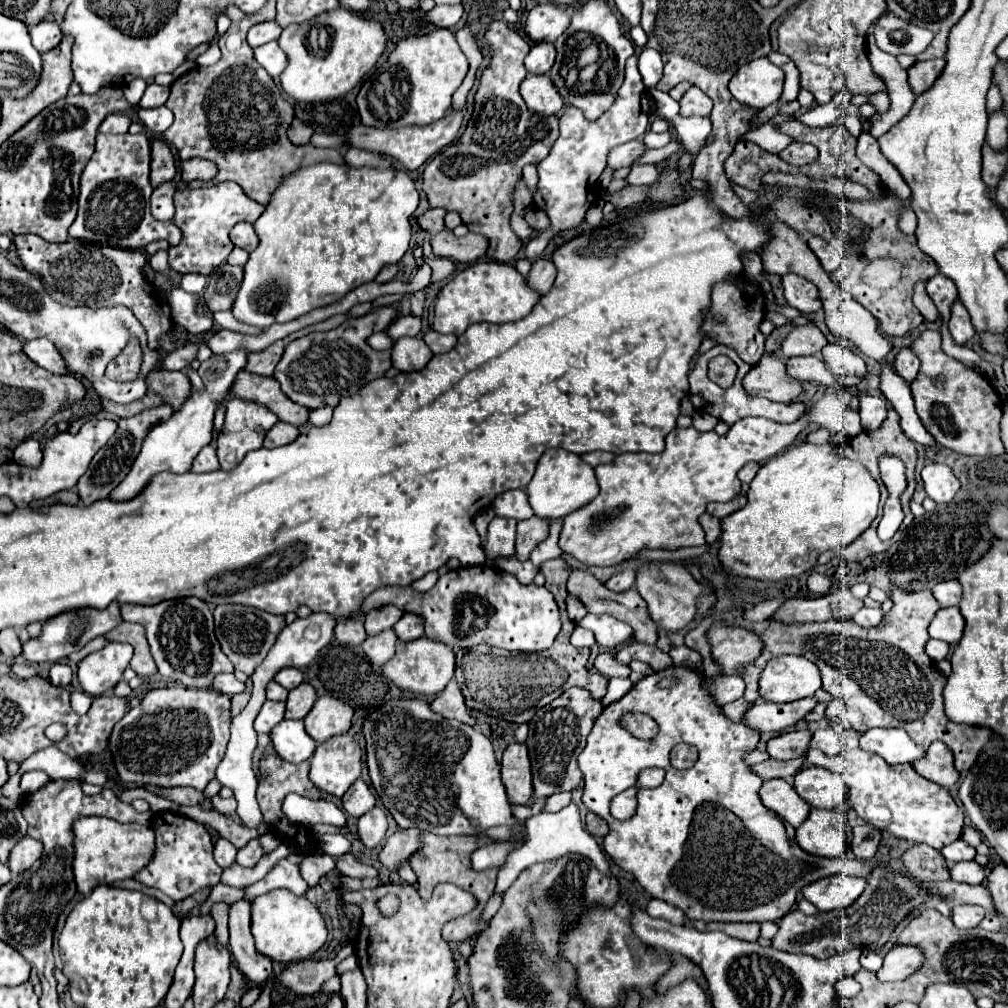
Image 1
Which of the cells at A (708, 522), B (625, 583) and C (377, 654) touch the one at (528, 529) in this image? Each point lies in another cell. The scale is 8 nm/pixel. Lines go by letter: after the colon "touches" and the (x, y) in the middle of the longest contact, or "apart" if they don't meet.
A: apart
B: apart
C: apart

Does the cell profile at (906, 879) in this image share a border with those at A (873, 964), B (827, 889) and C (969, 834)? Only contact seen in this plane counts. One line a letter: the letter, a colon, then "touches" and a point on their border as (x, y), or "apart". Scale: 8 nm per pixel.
A: touches (869, 950)
B: touches (847, 905)
C: apart

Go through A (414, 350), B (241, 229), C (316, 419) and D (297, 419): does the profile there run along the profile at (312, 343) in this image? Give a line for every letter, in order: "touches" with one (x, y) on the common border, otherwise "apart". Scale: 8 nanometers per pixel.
A: touches (391, 356)
B: apart
C: touches (322, 406)
D: touches (288, 396)

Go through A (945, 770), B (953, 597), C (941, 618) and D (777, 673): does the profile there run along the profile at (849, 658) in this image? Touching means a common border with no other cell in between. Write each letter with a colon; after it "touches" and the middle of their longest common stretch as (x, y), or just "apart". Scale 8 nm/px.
A: touches (950, 749)
B: touches (935, 598)
C: touches (929, 624)
D: touches (789, 654)

